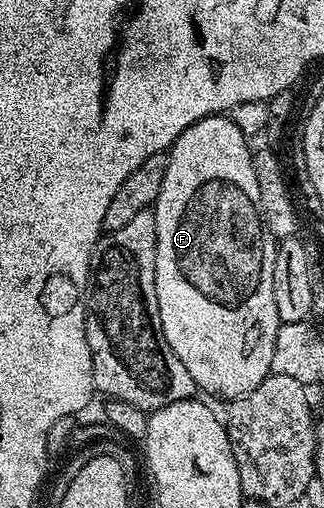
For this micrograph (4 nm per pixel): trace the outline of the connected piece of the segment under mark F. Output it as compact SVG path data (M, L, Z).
M228 114L208 115L206 119L195 121L169 148L167 154L167 173L163 173L163 189L159 189L157 202L151 210L155 217L155 233L157 234L157 252L155 253L155 297L159 301L159 321L163 329L163 337L167 345L183 361L183 369L191 373L193 386L198 392L206 391L209 395L218 395L224 401L232 401L241 395L251 393L255 385L259 385L271 373L271 353L275 353L275 337L282 322L279 309L275 309L275 253L278 240L265 226L265 218L261 215L261 190L259 181L255 181L254 152L249 151L250 140L233 123Z

